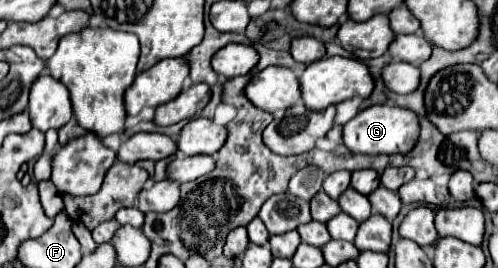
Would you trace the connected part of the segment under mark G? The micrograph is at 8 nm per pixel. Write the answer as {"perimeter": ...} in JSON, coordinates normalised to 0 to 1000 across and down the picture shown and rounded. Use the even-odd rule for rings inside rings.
{"perimeter":[[[763,388],[719,418],[691,463],[691,545],[711,575],[811,575],[831,552],[843,500],[839,433],[815,403]]]}

